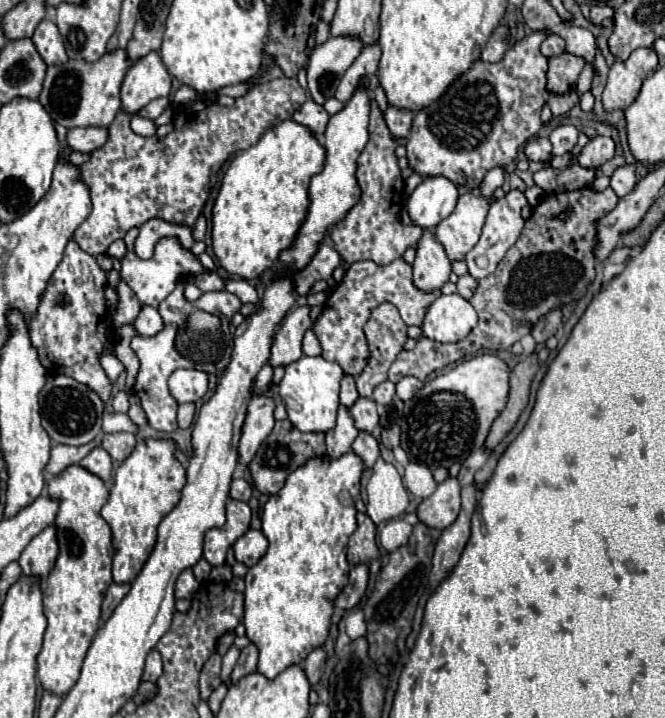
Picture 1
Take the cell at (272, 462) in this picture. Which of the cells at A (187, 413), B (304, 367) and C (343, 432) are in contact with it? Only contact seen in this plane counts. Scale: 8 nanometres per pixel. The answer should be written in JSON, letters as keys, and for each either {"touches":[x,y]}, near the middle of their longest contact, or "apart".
{"A":"apart","B":{"touches":[302,430]},"C":{"touches":[325,444]}}

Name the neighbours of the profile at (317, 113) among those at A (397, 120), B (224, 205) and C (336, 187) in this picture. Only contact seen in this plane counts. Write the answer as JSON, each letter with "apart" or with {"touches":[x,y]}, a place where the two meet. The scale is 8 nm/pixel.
{"A":"apart","B":{"touches":[303,126]},"C":{"touches":[327,124]}}

